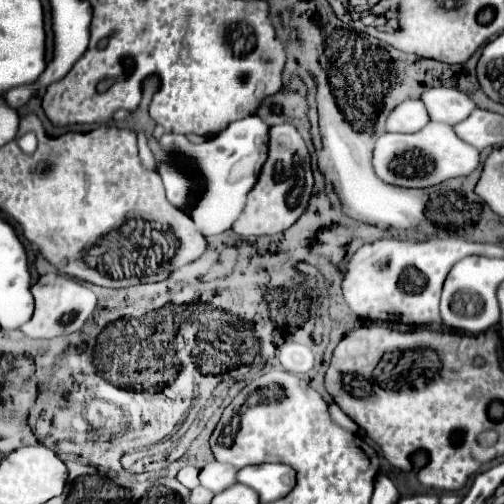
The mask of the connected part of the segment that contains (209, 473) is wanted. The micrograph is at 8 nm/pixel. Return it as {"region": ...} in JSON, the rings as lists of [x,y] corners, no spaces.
{"region":[[[211,461],[201,469],[201,485],[207,487],[213,493],[221,493],[227,487],[237,483],[237,469],[229,463],[219,463],[219,461]]]}

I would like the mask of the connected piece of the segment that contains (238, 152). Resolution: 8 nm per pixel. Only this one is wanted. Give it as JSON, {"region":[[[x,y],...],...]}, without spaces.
{"region":[[[251,115],[233,121],[225,131],[217,133],[213,139],[207,139],[199,145],[187,141],[185,135],[175,135],[175,133],[165,133],[161,137],[161,145],[169,153],[177,153],[195,161],[199,173],[205,179],[205,195],[197,201],[197,205],[189,211],[189,215],[199,225],[199,229],[205,231],[205,235],[221,235],[229,231],[243,213],[247,195],[255,187],[259,171],[267,161],[269,125],[257,115]]]}

